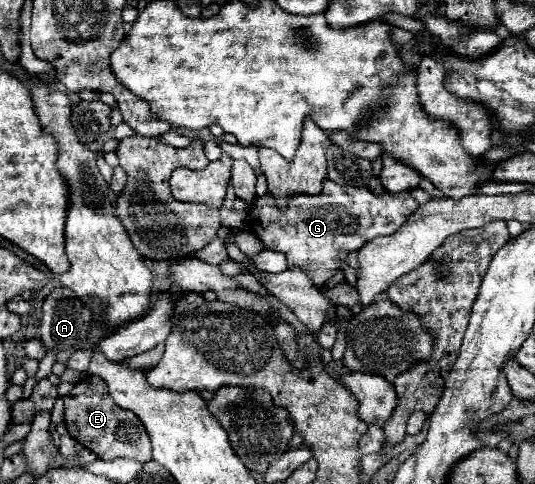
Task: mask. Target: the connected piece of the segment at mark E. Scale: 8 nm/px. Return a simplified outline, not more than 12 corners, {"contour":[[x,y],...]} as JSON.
{"contour":[[96,375],[64,397],[68,433],[100,459],[152,459],[140,419]]}

